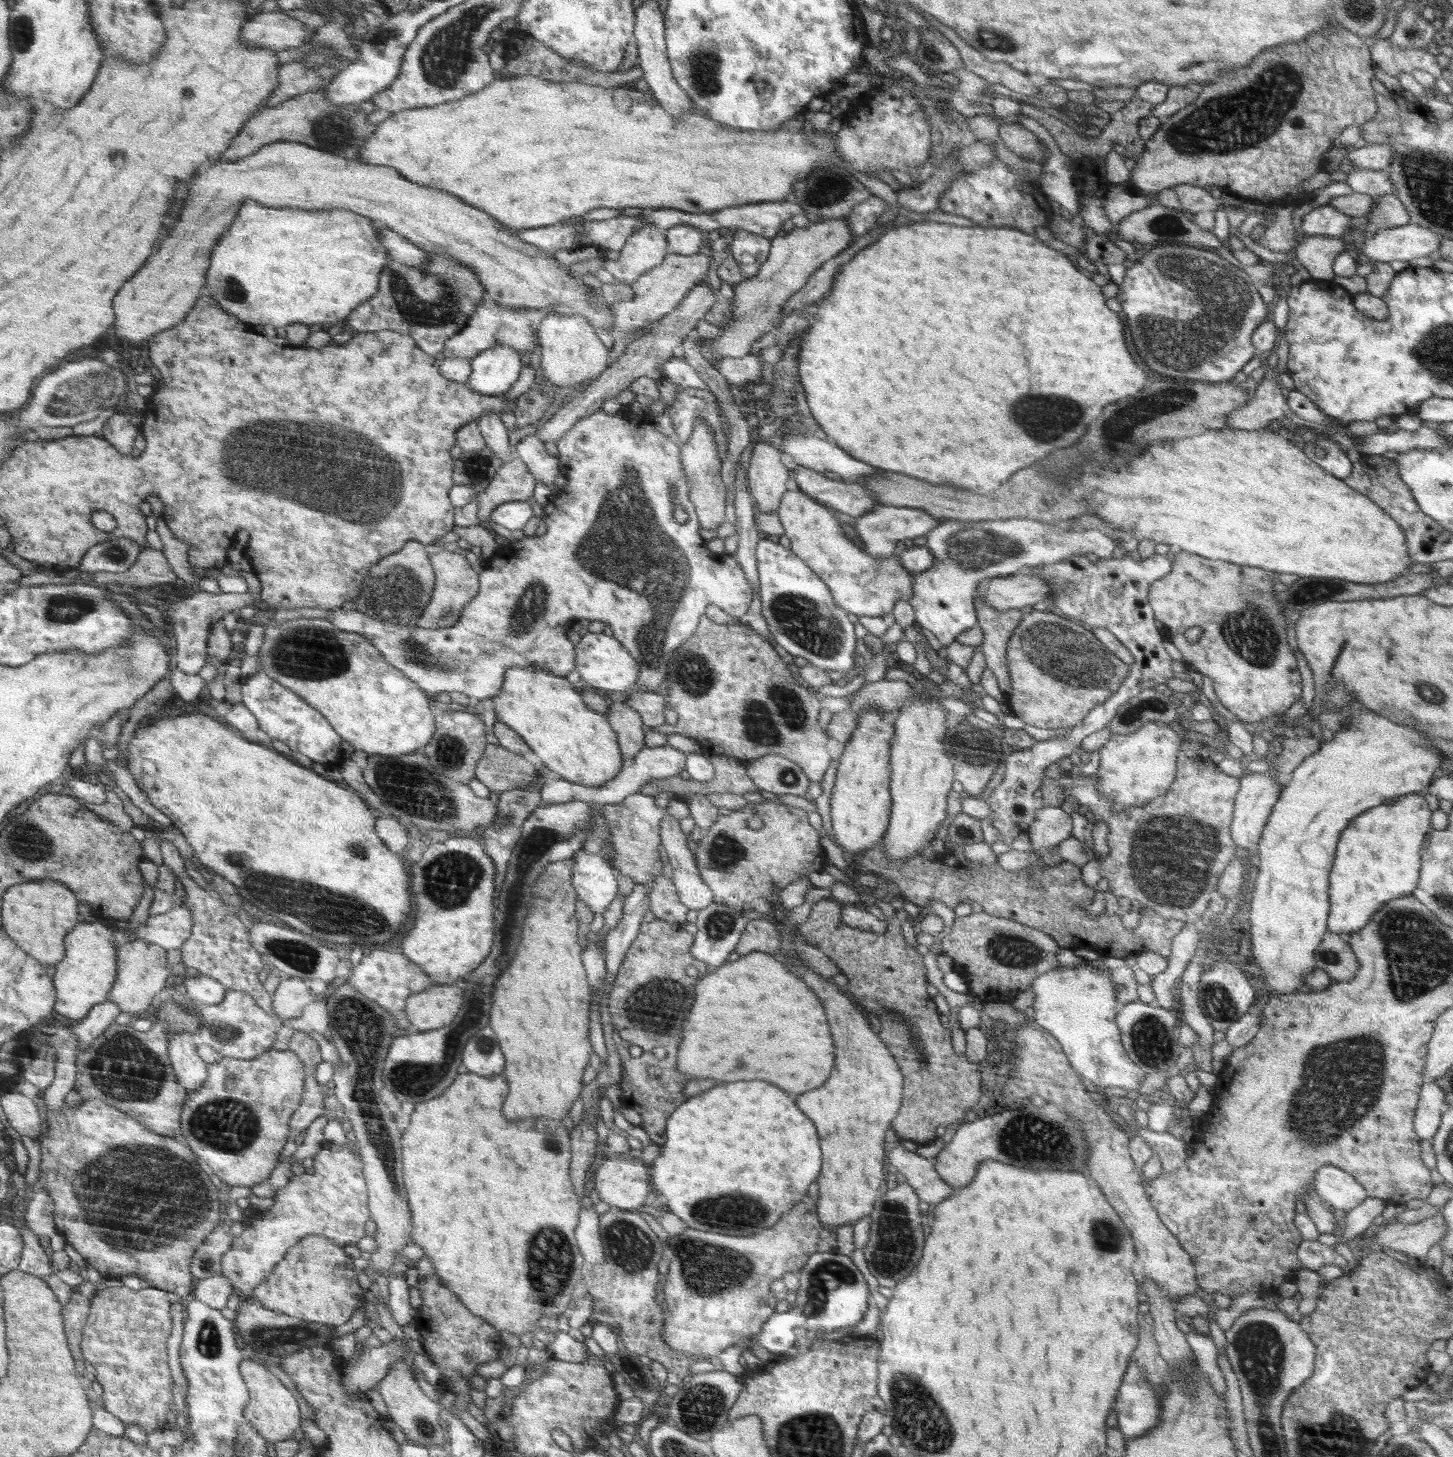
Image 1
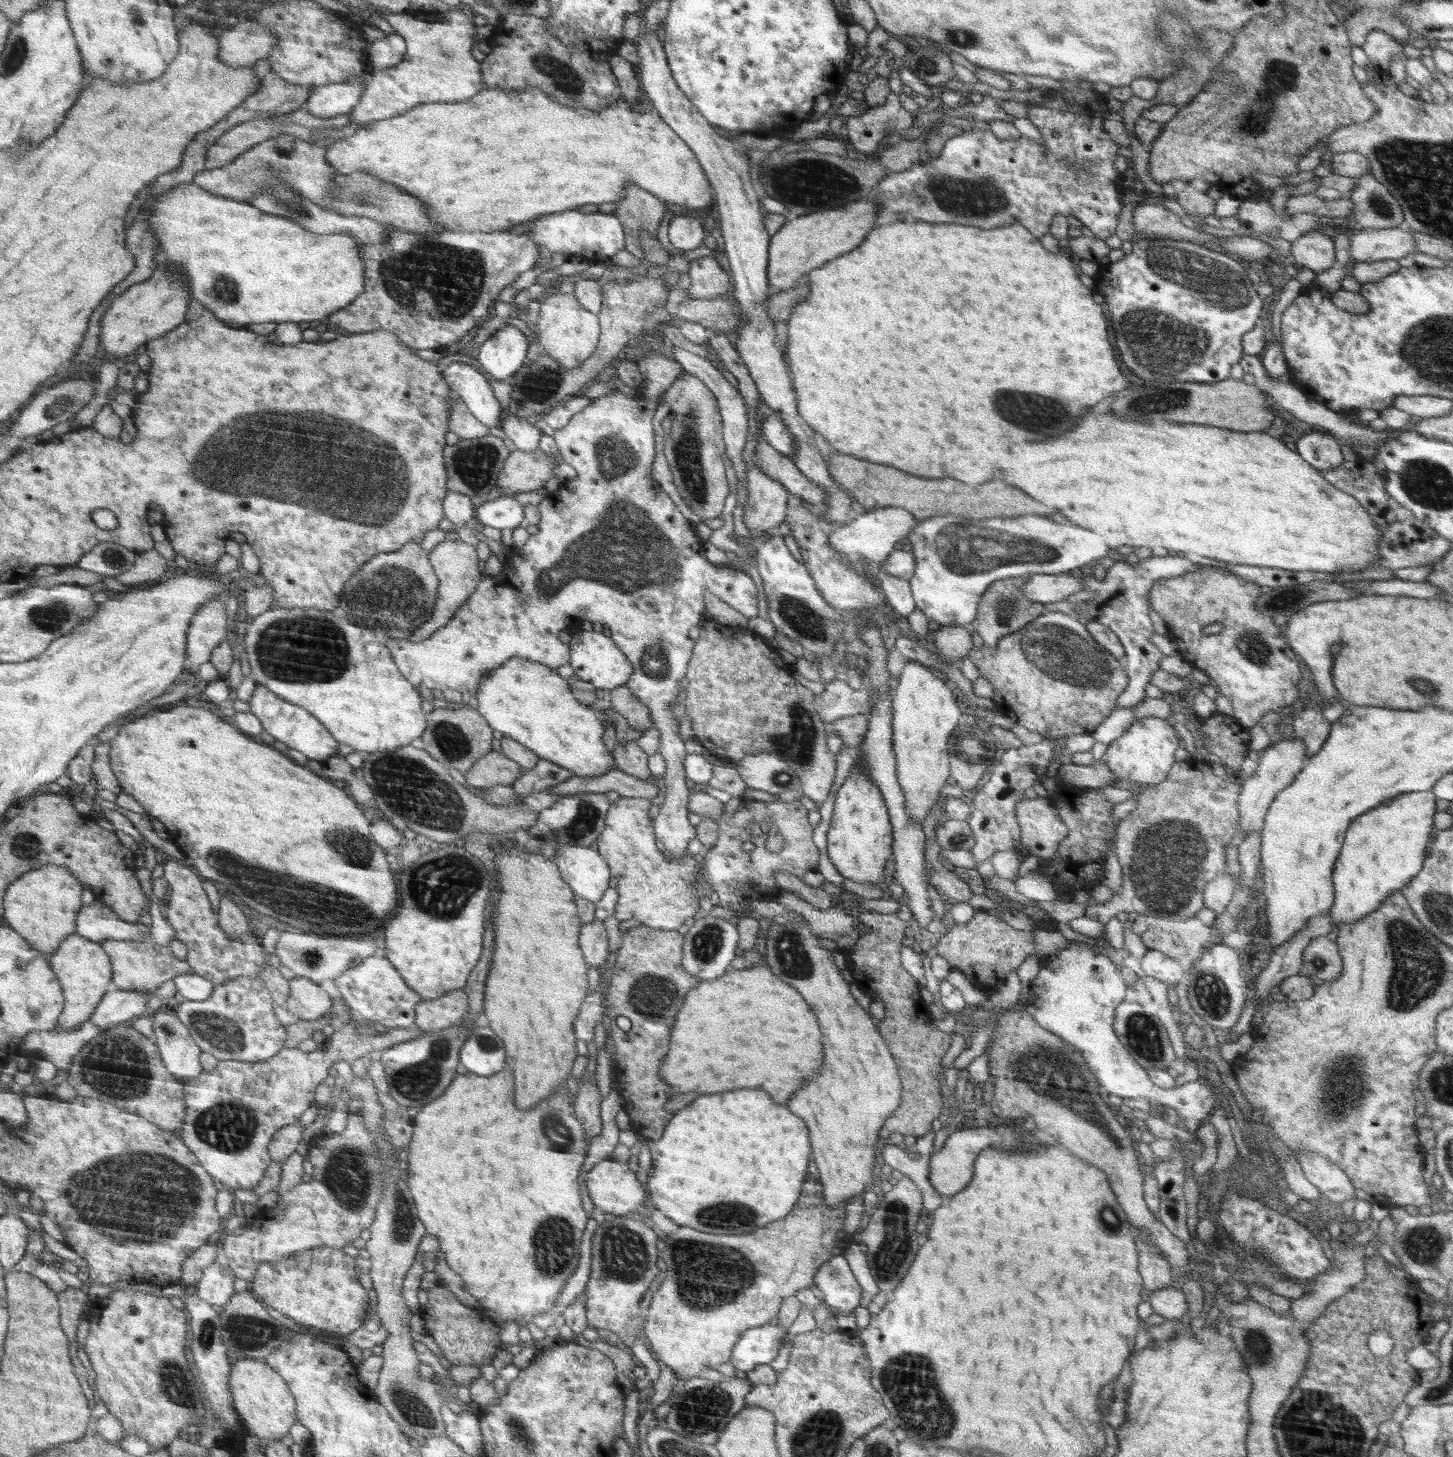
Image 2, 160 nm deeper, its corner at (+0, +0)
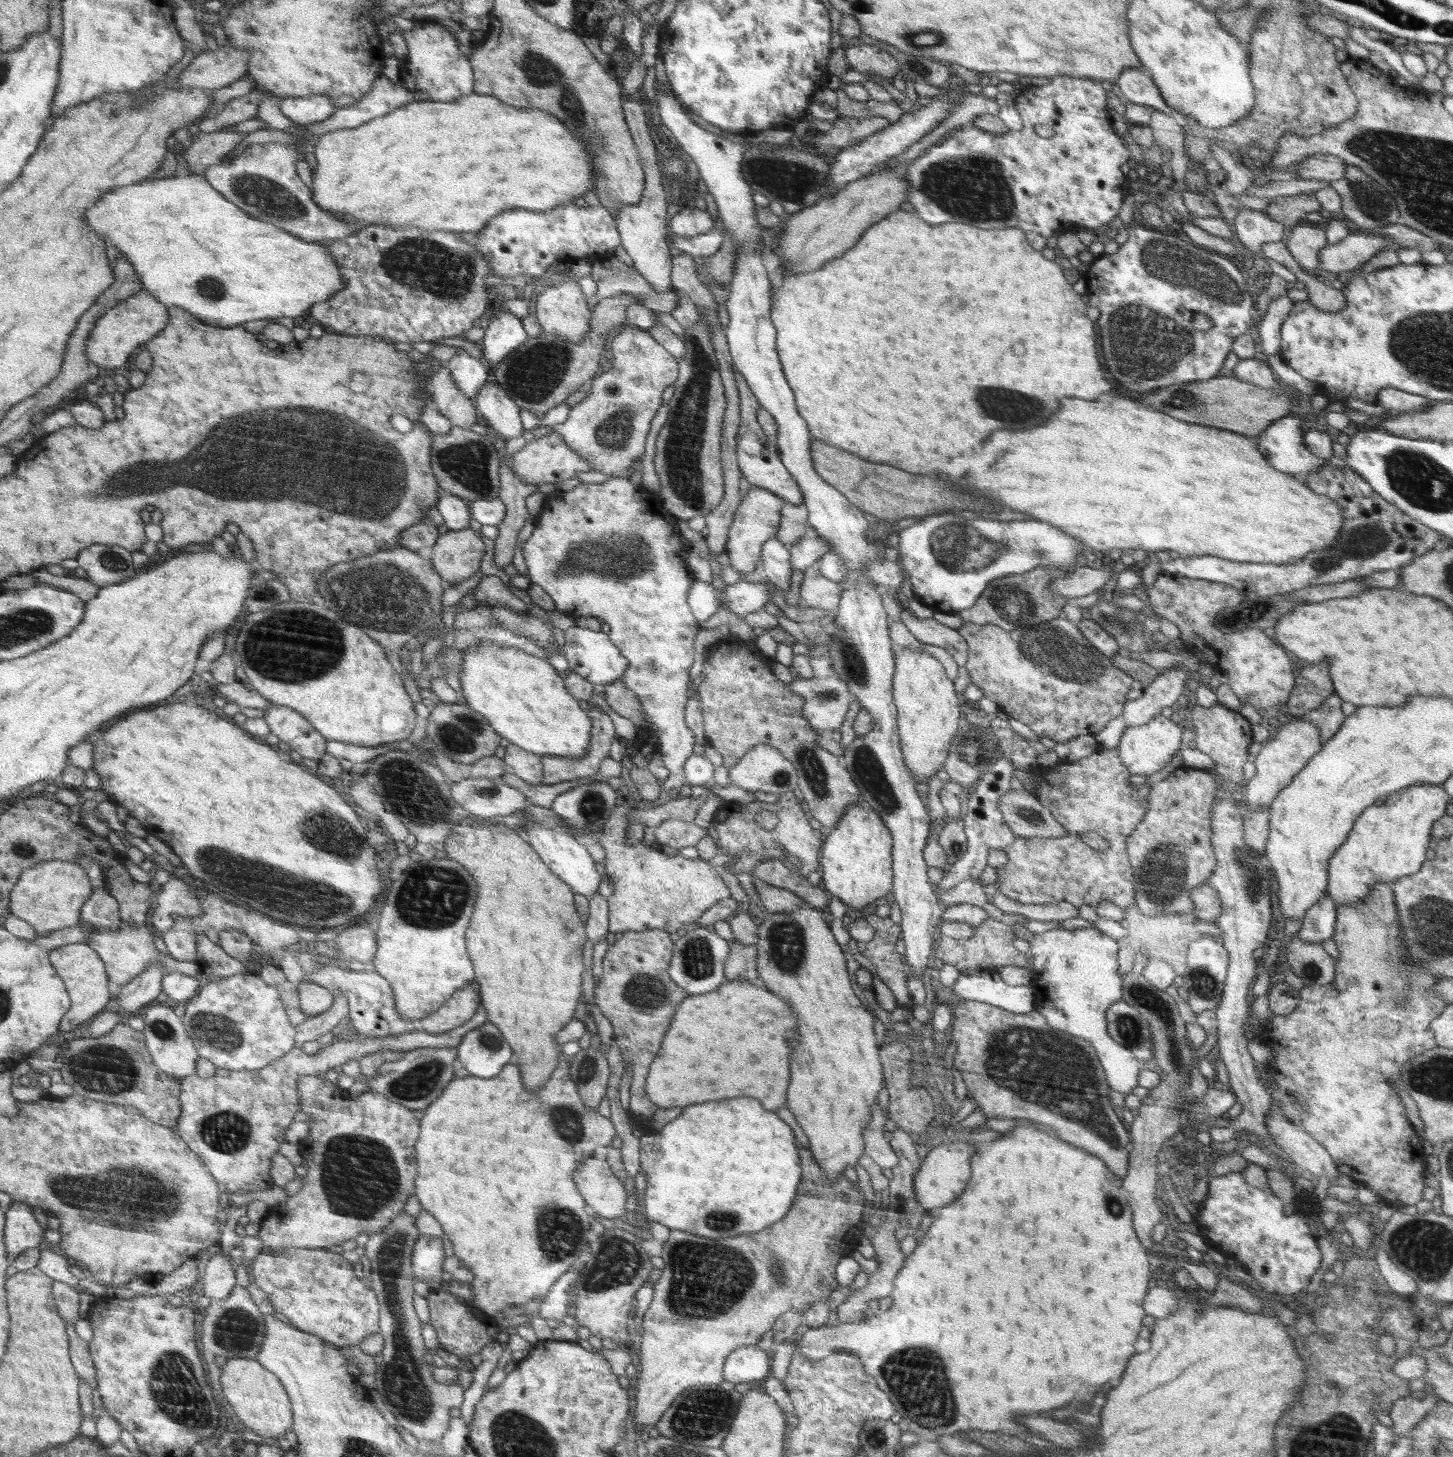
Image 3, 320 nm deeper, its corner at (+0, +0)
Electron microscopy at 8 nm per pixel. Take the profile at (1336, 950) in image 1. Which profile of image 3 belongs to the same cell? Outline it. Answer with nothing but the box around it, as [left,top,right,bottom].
[1286,935,1335,987]

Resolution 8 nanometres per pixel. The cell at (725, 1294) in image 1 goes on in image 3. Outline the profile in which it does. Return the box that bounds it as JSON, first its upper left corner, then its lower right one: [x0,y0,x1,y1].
[634,1147,865,1429]

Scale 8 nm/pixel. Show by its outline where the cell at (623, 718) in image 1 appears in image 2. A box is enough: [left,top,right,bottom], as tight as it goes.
[613,741,653,780]

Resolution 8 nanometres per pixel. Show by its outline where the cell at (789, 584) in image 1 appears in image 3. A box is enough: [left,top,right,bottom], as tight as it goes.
[759,537,792,596]

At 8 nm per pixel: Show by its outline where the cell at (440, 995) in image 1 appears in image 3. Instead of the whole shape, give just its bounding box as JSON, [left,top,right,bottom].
[415,985,480,1034]

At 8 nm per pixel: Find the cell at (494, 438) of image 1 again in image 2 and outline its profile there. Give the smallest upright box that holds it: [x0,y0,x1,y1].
[442,362,502,434]

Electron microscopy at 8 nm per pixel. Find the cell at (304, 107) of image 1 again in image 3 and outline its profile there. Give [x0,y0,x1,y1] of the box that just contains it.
[183,131,246,175]

